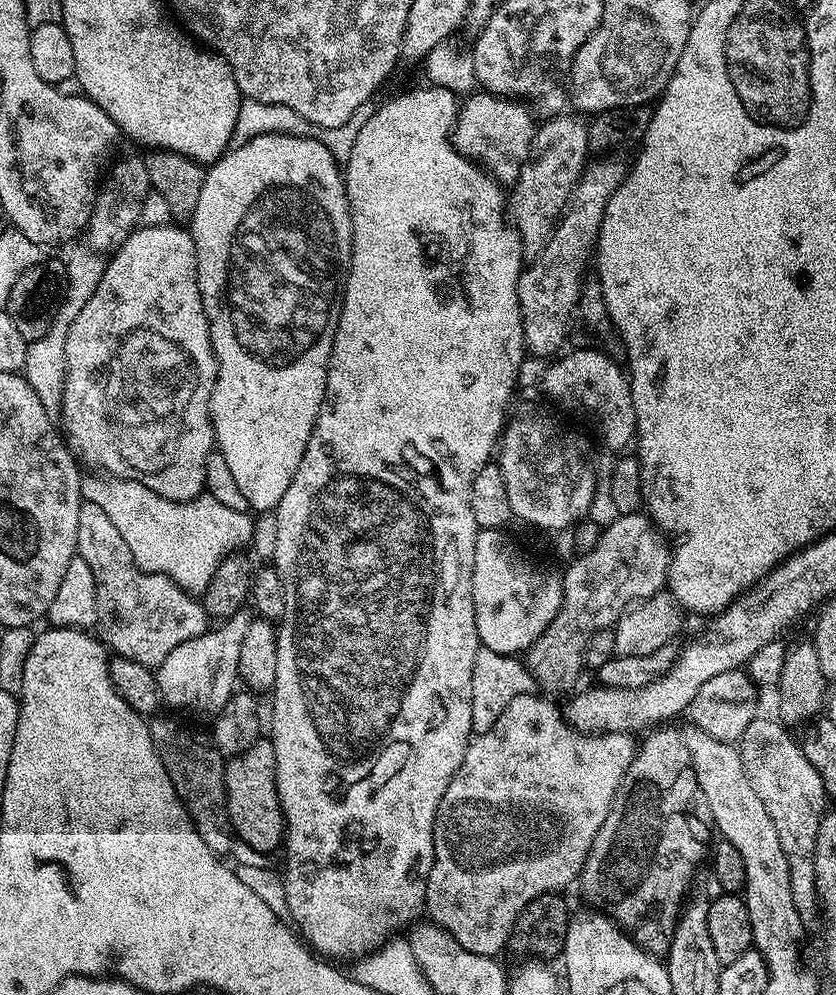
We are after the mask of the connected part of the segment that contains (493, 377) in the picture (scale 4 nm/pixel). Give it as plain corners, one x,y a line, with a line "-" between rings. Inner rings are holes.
431,86
423,87
416,88
413,92
404,92
401,96
386,101
381,108
377,107
373,111
372,117
366,122
366,126
362,126
362,131
358,133
358,139
354,141
354,151
351,152
348,163
343,165
344,189
352,211
352,257
348,267
348,277
344,283
344,301
340,307
332,353
328,359
328,381
324,391
324,401
320,407
314,430
310,434
308,449
306,454
302,454
302,462
298,466
286,494
282,494
282,502
278,502
278,506
274,510
276,545
272,548
272,556
276,559
274,561
275,570
282,578
282,586
286,590
284,619
279,621
276,633
278,638
278,678
276,679
276,687
270,693
270,699
272,699
270,739
274,746
276,785
278,786
278,798
282,806
285,827
282,845
282,853
284,852
284,868
282,867
284,897
288,903
287,915
292,916
291,923
294,925
295,931
302,937
303,943
313,953
332,962
341,962
340,960
355,962
370,955
371,952
376,952
383,944
388,943
390,934
403,933
409,926
415,925
425,911
426,882
430,878
430,870
434,862
434,822
438,814
438,802
442,802
442,794
446,794
446,786
450,786
450,778
454,778
458,766
462,766
462,758
468,749
468,742
474,735
472,730
472,679
474,678
474,658
482,645
478,638
478,626
474,618
474,598
472,597
472,567
474,566
474,546
478,529
474,522
474,510
470,510
470,486
480,467
489,463
497,451
506,417
510,412
508,403
512,400
512,391
517,391
518,388
516,383
518,366
522,366
526,355
520,303
514,295
520,273
526,267
526,258
522,242
517,238
516,229
512,227
506,215
505,189
497,184
496,179
489,176
480,165
472,163
467,156
463,156
457,150
453,136
458,119
458,97
450,90

